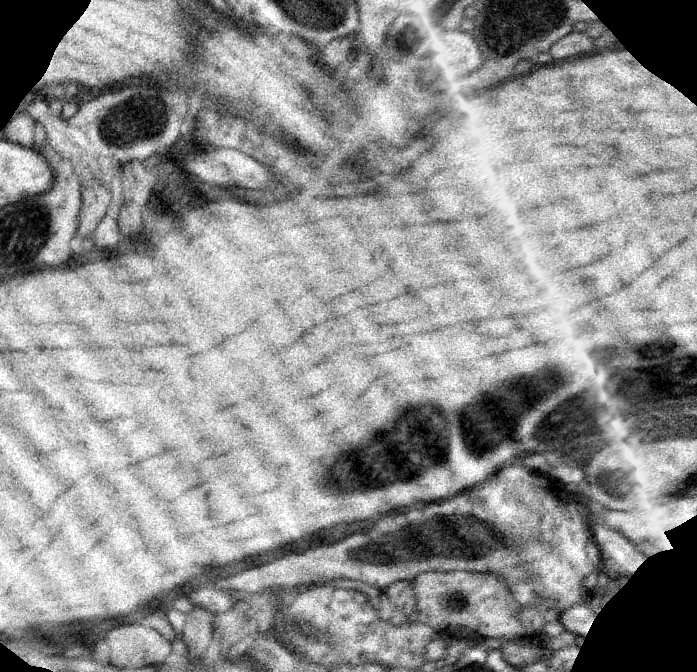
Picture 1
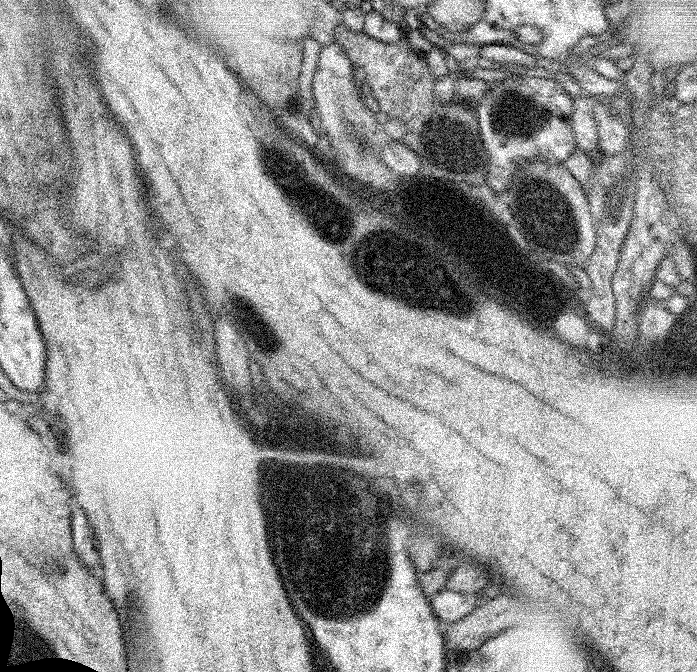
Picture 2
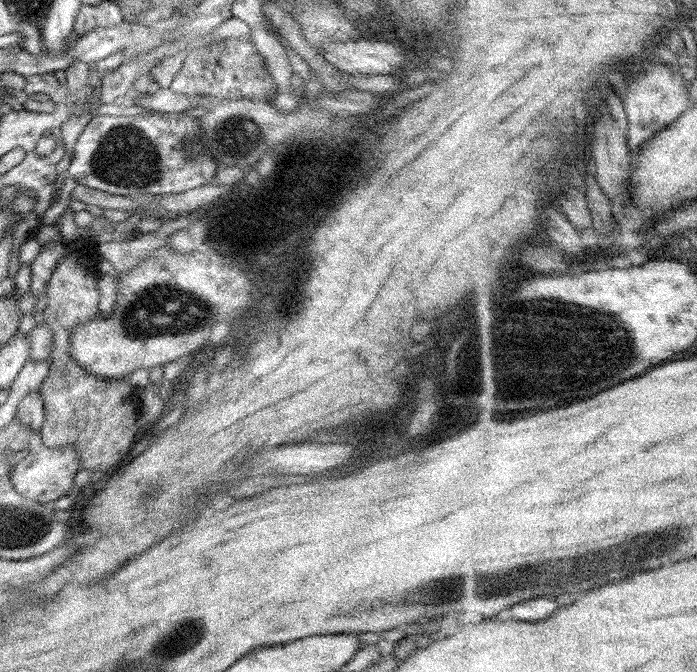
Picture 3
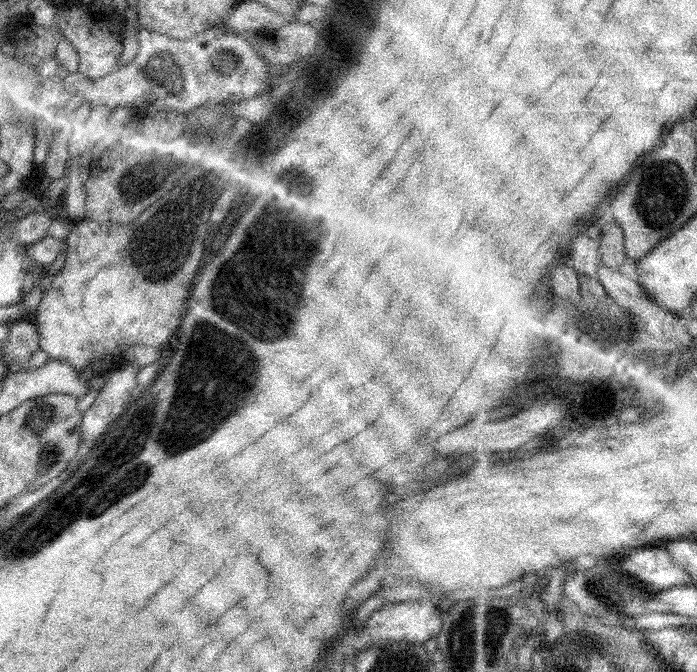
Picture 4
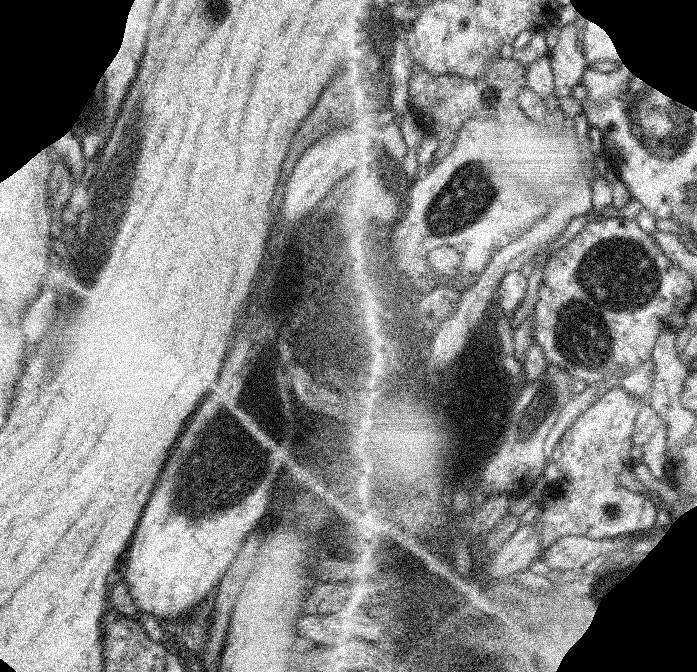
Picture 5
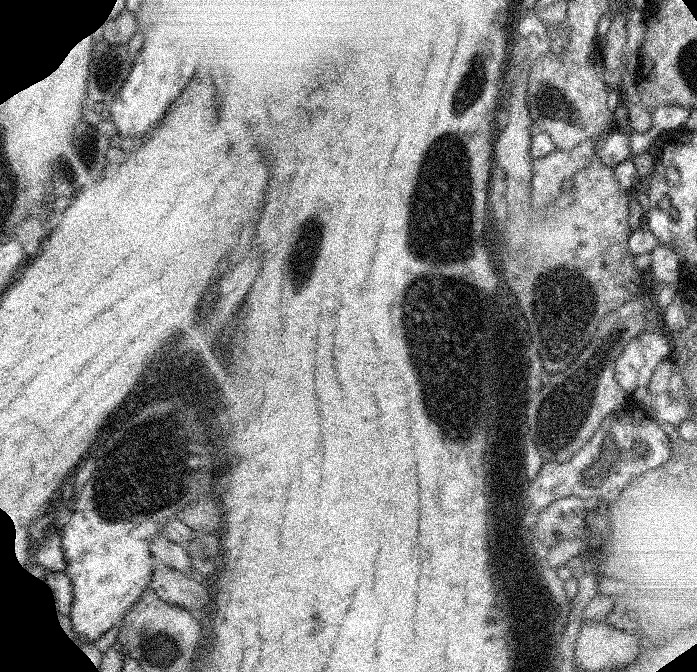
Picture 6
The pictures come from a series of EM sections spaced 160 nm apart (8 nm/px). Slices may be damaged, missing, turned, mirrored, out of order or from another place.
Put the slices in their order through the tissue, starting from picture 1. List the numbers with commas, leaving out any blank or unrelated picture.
1, 4, 6, 2, 3, 5

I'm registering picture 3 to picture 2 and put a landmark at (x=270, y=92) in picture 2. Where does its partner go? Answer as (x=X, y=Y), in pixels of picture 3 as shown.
(x=110, y=426)

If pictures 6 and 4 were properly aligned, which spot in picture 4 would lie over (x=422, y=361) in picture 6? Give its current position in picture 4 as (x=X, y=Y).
(x=307, y=278)

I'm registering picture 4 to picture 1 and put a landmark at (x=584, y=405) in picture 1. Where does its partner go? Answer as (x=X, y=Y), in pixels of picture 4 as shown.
(x=138, y=440)

